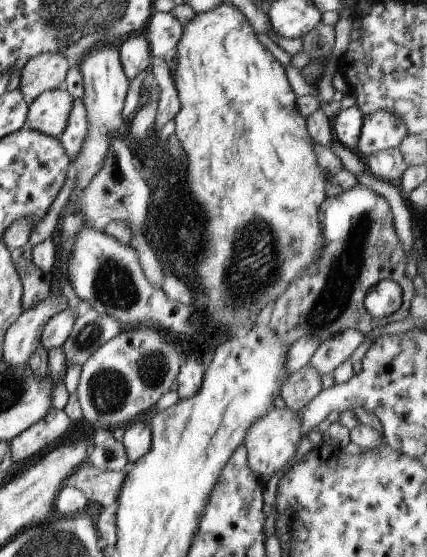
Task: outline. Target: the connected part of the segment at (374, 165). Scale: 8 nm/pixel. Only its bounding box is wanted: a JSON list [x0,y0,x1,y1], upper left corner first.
[367,147,408,187]

